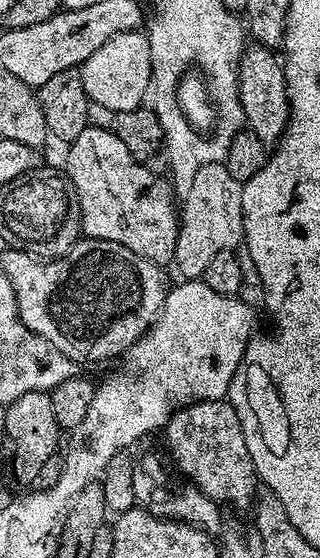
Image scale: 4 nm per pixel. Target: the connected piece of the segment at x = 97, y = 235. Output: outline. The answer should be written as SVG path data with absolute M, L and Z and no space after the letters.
M89 126L81 130L81 134L77 134L75 140L70 141L68 148L71 149L67 152L65 175L75 187L79 199L79 223L82 235L93 240L108 240L123 244L125 250L133 250L133 254L149 262L160 266L170 265L175 259L179 233L179 212L172 185L166 179L158 180L147 169L148 165L133 158L133 154L129 154L129 149L125 147L125 142L121 142L121 138L117 138L117 134L109 130Z

